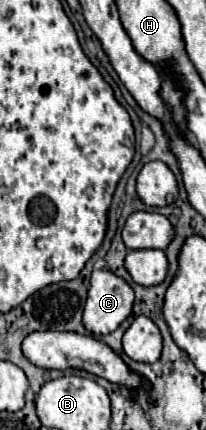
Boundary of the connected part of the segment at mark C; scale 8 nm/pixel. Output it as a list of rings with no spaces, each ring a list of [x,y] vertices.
[[[107,269],[91,273],[91,285],[83,309],[83,325],[91,335],[113,333],[133,307],[133,289]]]

